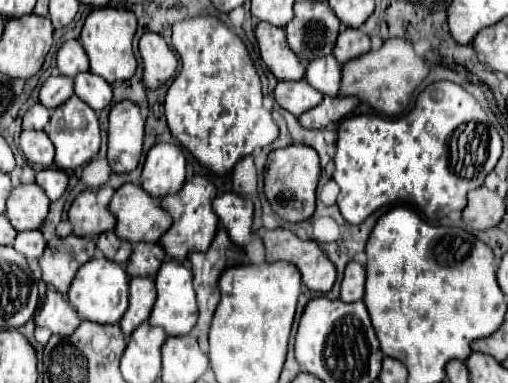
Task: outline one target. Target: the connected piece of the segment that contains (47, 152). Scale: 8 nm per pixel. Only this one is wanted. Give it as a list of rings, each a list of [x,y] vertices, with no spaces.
[[[22,130],[20,148],[30,164],[50,168],[54,164],[54,146],[46,132],[38,130]]]

